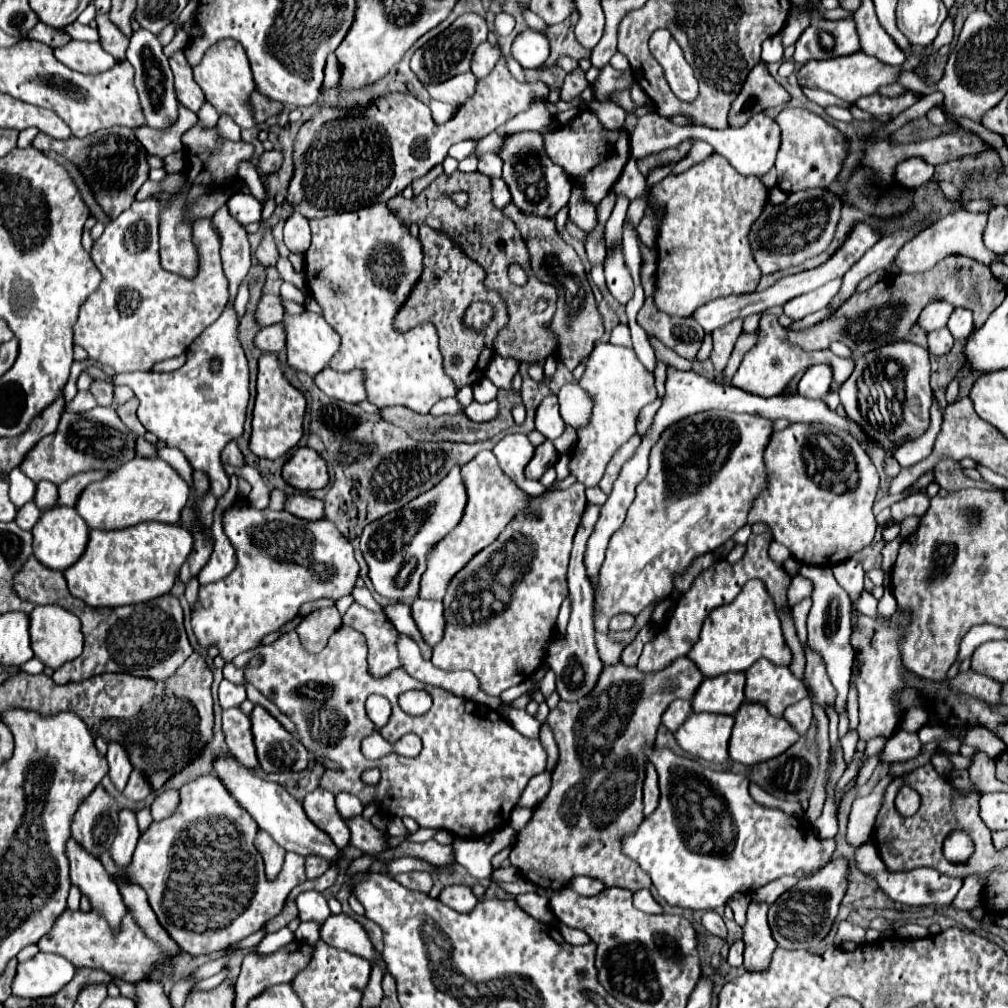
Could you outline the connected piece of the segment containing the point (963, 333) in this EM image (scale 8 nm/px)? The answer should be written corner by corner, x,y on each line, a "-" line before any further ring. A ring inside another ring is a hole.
955,308
949,322
947,322
947,328
951,330
953,338
955,340
967,340
971,330
973,330
973,316
971,316
971,310
967,308

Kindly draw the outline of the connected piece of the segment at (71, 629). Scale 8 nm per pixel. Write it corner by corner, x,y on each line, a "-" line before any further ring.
35,606
35,610
29,614
29,634
31,634
31,648
35,652
35,658
39,658
45,666
57,670
61,664
77,658
83,650
83,634
81,634
81,622
75,614
67,612
59,606

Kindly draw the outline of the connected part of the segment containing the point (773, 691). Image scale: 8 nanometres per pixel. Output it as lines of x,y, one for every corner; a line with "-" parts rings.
757,660
745,678
745,698
763,704
773,716
783,716
787,706
807,696
805,684
787,666
775,666
769,660

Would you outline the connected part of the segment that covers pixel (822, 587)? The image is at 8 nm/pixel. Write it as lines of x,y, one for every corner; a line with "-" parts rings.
803,564
799,574
805,578
813,580
813,606
807,618
807,628
809,628
809,646
815,650
825,666
827,666
827,676
831,678
835,690
837,690
837,702
835,710
841,712
845,702
847,702
847,690
849,690
849,678
851,678
851,664
853,664
853,646
851,646
851,602
845,590
837,584
831,568
827,566
807,566

